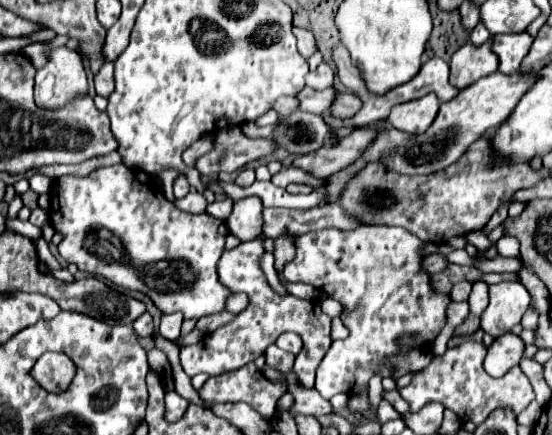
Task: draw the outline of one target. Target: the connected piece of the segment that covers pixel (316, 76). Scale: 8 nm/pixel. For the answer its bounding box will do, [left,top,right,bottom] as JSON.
[306,63,336,89]

